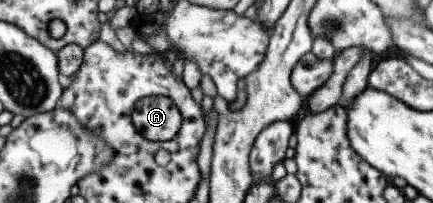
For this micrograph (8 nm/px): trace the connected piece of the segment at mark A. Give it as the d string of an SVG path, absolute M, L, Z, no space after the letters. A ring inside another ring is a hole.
M143 97L136 102L129 119L141 137L153 142L172 140L182 122L178 108L167 97Z

